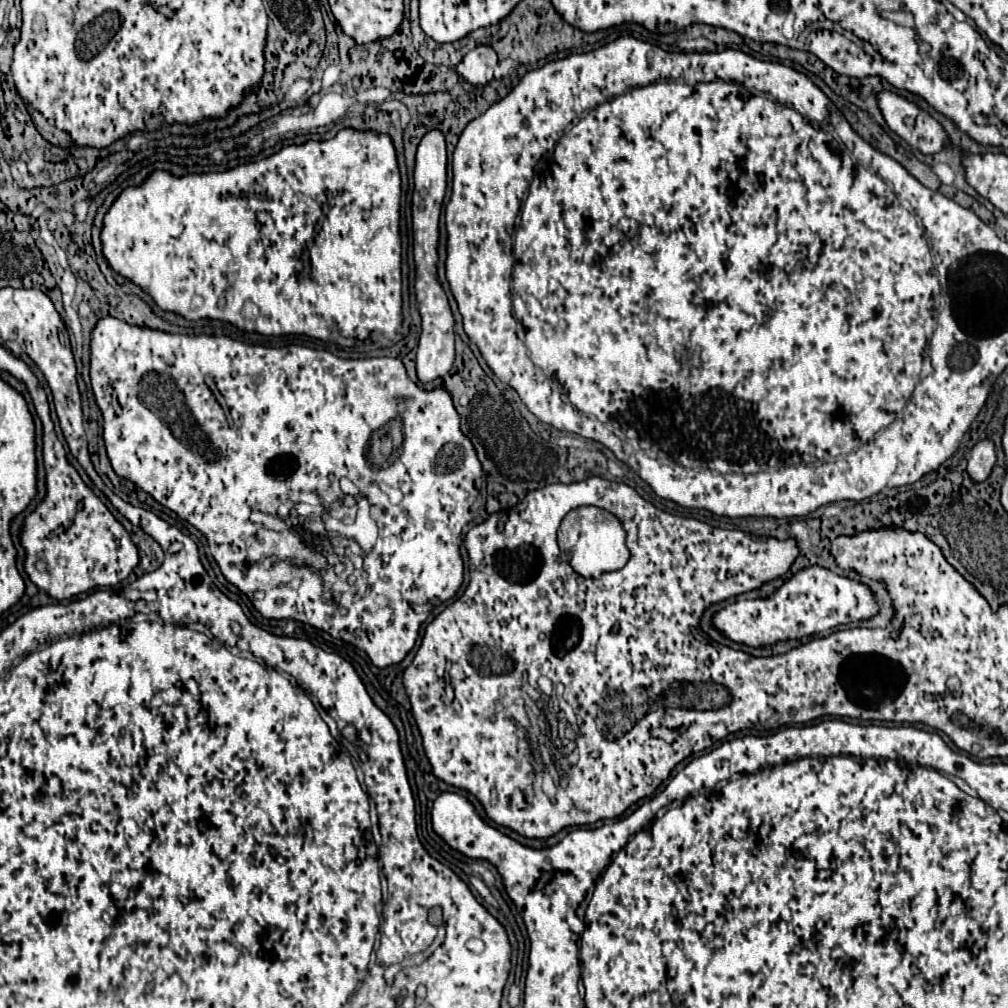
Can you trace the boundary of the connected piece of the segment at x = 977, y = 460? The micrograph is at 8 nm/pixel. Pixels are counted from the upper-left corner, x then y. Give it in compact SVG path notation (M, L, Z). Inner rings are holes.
M991 439L977 441L973 451L971 451L967 473L971 475L971 479L983 481L991 473L993 465L995 465L995 445L993 445L993 441Z

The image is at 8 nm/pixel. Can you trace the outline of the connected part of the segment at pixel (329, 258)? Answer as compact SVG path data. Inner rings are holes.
M353 127L341 129L333 139L327 141L307 141L301 145L287 145L275 155L253 161L253 163L243 163L233 169L221 171L221 173L189 173L183 177L175 177L169 171L157 169L153 171L139 187L127 187L121 191L121 195L113 201L109 211L105 213L103 219L103 229L101 229L101 247L103 255L109 261L109 265L129 279L133 285L141 287L145 293L153 297L153 301L159 305L163 311L177 313L185 319L197 321L197 319L221 319L227 323L233 323L239 329L245 331L257 331L261 335L307 335L315 337L321 341L327 341L335 329L335 341L341 339L351 339L351 345L355 341L365 341L373 331L393 339L403 323L401 315L401 235L399 235L399 209L401 209L401 177L399 177L399 165L397 165L397 153L393 147L393 141L389 135L375 133L375 131L357 131ZM227 273L237 273L233 289L225 291L227 285ZM193 295L201 295L205 299L203 307L191 309L191 299ZM251 299L257 303L261 309L261 315L249 323L241 315L243 303Z

